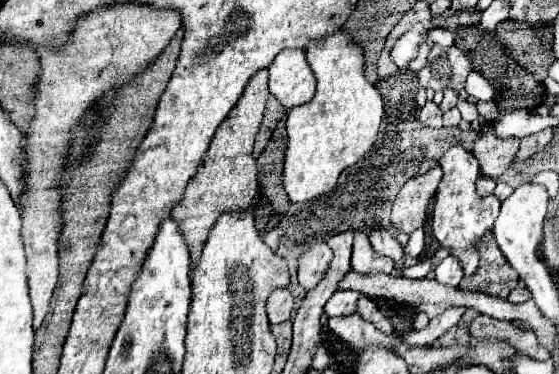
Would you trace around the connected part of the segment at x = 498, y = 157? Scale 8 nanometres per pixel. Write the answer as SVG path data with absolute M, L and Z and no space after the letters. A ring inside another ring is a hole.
M488 129L486 133L482 133L474 141L474 149L472 149L472 155L480 163L482 177L490 177L490 179L500 177L508 169L512 157L516 155L518 145L520 145L518 137L500 139L494 133L494 129Z

